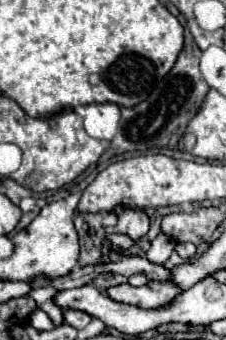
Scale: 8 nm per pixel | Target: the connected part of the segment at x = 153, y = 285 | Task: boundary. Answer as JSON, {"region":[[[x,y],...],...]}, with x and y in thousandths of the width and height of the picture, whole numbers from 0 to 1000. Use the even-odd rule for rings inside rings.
{"region":[[[659,826],[633,844],[535,832],[473,850],[473,868],[500,885],[562,891],[562,897],[624,897],[624,909],[686,909],[695,897],[739,897],[748,885],[765,885],[783,862],[801,862],[801,850],[783,850],[757,832],[712,832],[712,826]]]}

